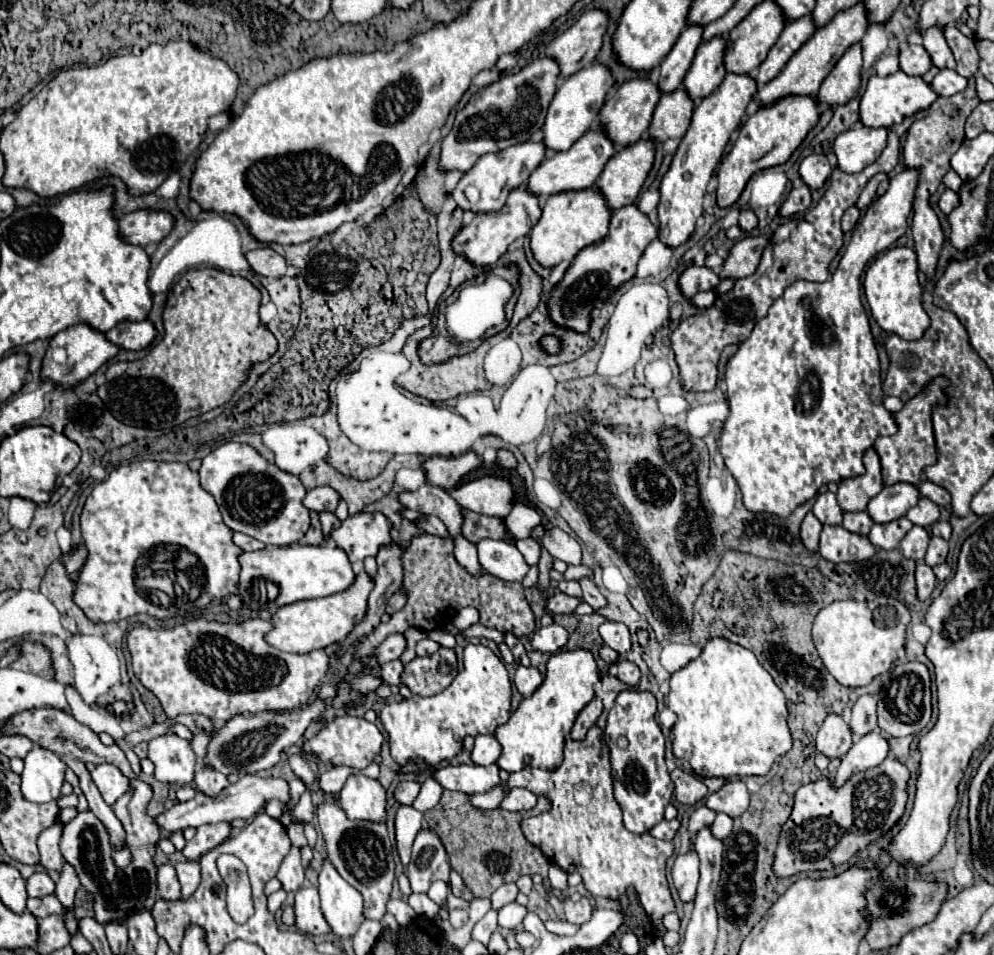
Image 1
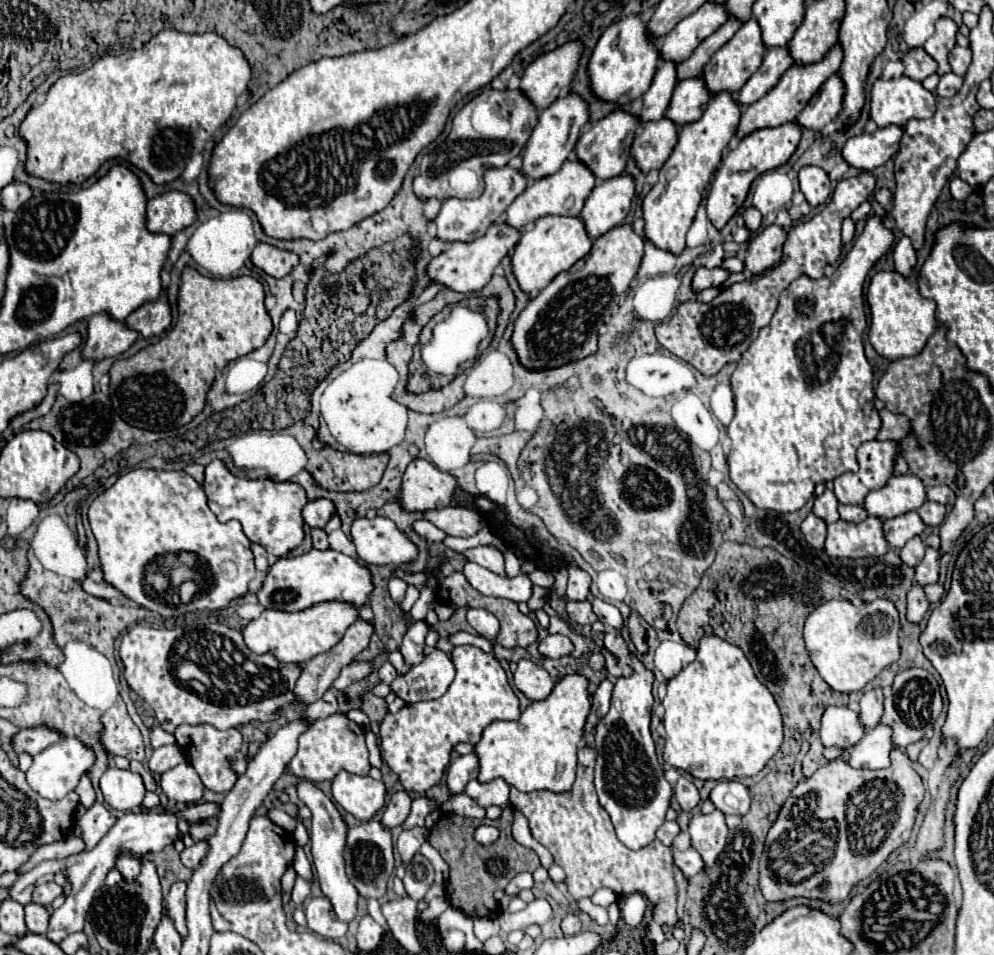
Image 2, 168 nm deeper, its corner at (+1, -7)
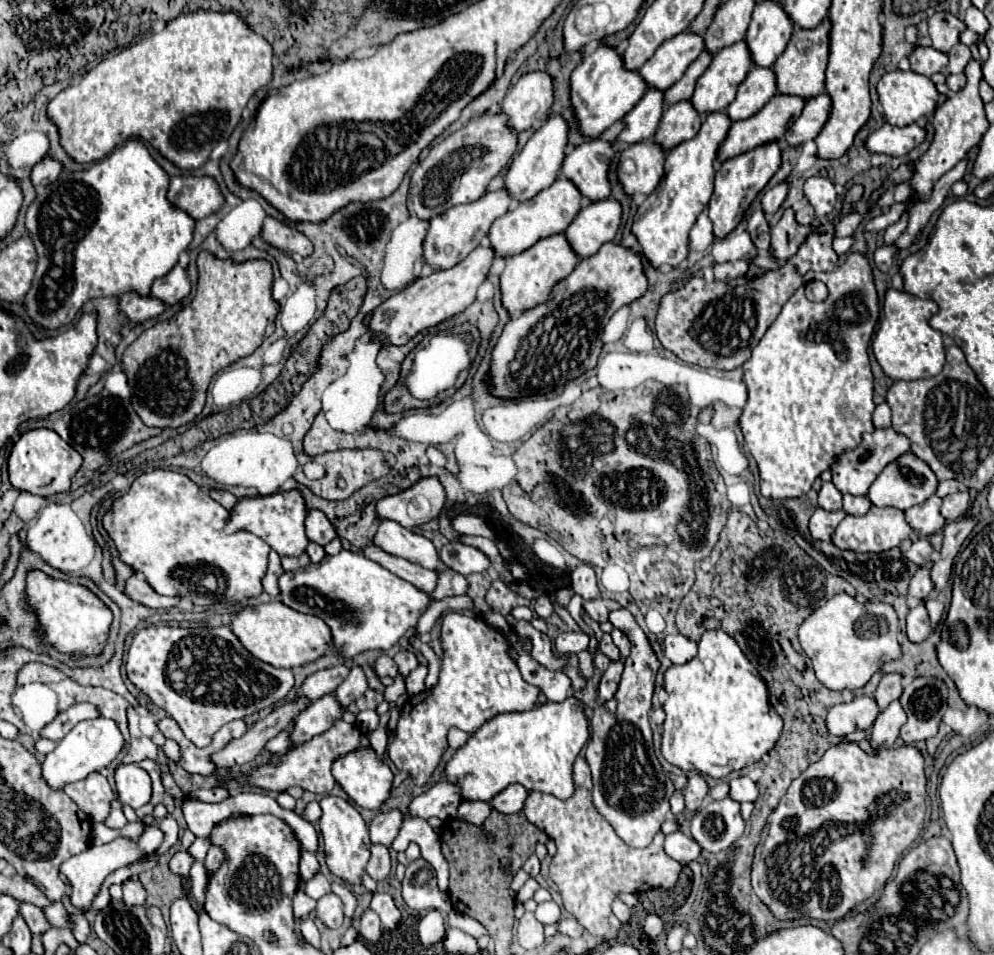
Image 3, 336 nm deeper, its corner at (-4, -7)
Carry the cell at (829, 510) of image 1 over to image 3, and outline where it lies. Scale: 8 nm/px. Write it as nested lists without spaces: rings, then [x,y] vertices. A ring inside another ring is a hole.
[[[823,483],[819,491],[819,507],[823,507],[825,511],[841,509],[841,493],[833,483]]]

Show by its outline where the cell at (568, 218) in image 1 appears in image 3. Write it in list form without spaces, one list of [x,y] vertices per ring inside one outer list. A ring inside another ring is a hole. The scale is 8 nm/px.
[[[557,233],[557,235],[537,241],[533,247],[529,247],[521,255],[507,259],[505,271],[499,277],[501,305],[507,309],[509,315],[513,315],[513,313],[527,311],[539,303],[545,303],[549,299],[553,285],[559,283],[561,279],[565,279],[579,261],[581,259],[575,255],[575,251],[571,249],[571,245],[567,243],[563,233]]]

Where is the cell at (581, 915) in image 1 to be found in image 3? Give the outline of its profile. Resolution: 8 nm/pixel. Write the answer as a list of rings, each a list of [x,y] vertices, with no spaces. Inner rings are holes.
[[[569,917],[569,919],[559,921],[559,931],[565,933],[565,935],[569,935],[569,937],[579,937],[583,933],[583,927],[577,923],[577,919]]]

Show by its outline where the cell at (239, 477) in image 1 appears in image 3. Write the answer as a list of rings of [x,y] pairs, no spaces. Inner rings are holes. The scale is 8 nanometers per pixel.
[[[289,491],[285,495],[275,493],[269,497],[241,499],[239,505],[231,511],[231,521],[227,523],[227,531],[249,531],[261,537],[281,557],[283,555],[299,557],[309,543],[303,523],[305,523],[305,501],[297,491]]]

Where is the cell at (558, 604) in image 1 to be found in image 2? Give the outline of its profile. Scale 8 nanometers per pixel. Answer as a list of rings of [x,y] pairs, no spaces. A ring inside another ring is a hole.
[[[590,599],[588,601],[566,601],[566,611],[568,611],[570,619],[576,621],[576,623],[580,623],[580,625],[596,621],[596,615],[592,611]]]

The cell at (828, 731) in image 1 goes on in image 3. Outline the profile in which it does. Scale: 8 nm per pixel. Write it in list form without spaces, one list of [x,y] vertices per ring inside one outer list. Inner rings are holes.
[[[855,697],[849,703],[841,703],[829,709],[827,729],[831,735],[845,737],[855,729],[869,731],[879,715],[879,707],[873,697]]]

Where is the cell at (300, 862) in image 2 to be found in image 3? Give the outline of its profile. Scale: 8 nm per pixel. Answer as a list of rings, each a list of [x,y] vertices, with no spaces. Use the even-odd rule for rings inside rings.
[[[317,873],[311,881],[307,881],[305,883],[305,893],[311,897],[311,899],[321,899],[323,895],[327,895],[331,891],[331,887],[329,887],[329,881],[321,875],[321,873]]]

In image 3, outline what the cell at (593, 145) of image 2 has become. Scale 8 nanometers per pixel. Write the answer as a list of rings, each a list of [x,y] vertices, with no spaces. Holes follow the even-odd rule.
[[[589,139],[565,155],[561,177],[575,183],[579,193],[589,201],[607,199],[611,193],[607,169],[613,157],[613,143],[603,139]]]

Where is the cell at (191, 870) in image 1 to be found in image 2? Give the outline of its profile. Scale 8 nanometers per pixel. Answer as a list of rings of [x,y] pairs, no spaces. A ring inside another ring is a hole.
[[[176,881],[164,899],[168,913],[174,919],[174,927],[182,937],[186,935],[186,887],[186,881]]]

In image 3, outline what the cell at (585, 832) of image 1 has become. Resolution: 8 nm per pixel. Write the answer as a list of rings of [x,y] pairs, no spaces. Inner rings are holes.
[[[577,757],[575,765],[573,765],[573,781],[575,781],[575,793],[569,799],[557,799],[557,797],[547,795],[547,793],[531,791],[527,797],[523,813],[533,825],[537,825],[541,831],[545,831],[557,845],[557,853],[551,859],[551,879],[559,887],[565,909],[571,915],[575,915],[577,921],[591,935],[607,937],[611,933],[611,925],[609,925],[611,903],[617,899],[617,893],[641,893],[641,891],[647,891],[651,887],[673,887],[677,883],[681,863],[671,859],[663,851],[663,837],[665,835],[661,831],[655,835],[655,839],[651,841],[651,845],[647,849],[633,849],[633,847],[625,845],[615,835],[613,827],[607,823],[607,819],[603,819],[603,815],[599,815],[599,811],[591,803],[591,773],[589,773],[589,767],[587,767],[583,757]]]

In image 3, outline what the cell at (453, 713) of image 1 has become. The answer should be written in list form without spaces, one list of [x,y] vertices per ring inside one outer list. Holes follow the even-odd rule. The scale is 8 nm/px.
[[[447,613],[443,617],[443,627],[441,627],[441,649],[443,649],[443,657],[441,657],[441,669],[439,669],[439,681],[435,685],[435,693],[423,691],[419,695],[411,695],[405,701],[395,729],[395,737],[389,743],[391,761],[397,765],[397,769],[407,771],[417,785],[425,785],[431,773],[435,771],[435,767],[439,765],[441,755],[447,749],[447,731],[451,727],[459,727],[461,731],[475,733],[485,721],[489,721],[499,713],[533,709],[539,697],[539,689],[523,681],[517,663],[509,655],[507,637],[499,629],[485,623],[479,615],[467,617],[461,613]]]

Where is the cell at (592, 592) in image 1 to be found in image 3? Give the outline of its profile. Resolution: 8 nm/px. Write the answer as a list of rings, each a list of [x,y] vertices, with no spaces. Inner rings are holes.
[[[627,609],[613,611],[609,621],[629,637],[631,655],[625,659],[625,671],[615,697],[603,705],[595,705],[595,713],[589,723],[591,739],[587,743],[585,761],[593,777],[595,809],[611,823],[615,833],[629,847],[647,847],[665,821],[669,813],[669,797],[675,791],[671,779],[655,757],[647,715],[651,709],[659,659],[647,635]]]

